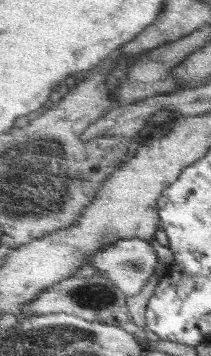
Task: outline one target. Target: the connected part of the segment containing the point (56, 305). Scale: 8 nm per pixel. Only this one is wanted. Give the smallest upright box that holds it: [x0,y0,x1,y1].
[26,275,146,339]

